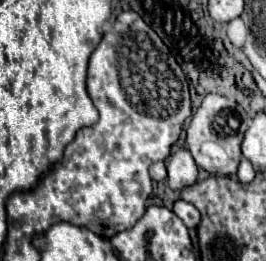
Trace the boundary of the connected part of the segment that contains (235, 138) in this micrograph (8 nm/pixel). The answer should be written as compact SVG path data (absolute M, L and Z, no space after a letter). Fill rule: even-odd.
M206 94L206 98L202 100L200 108L194 112L192 116L192 122L186 130L186 144L188 144L188 150L192 152L196 164L200 168L204 168L206 172L214 174L214 176L228 176L228 174L234 174L240 166L240 160L242 160L242 152L240 152L240 144L242 144L242 138L244 138L244 132L248 130L250 126L250 116L246 114L246 110L242 106L238 106L234 100L230 98L224 98L224 96L218 96L218 94ZM204 144L216 144L222 148L222 164L218 164L220 160L212 158L212 154L204 154Z

